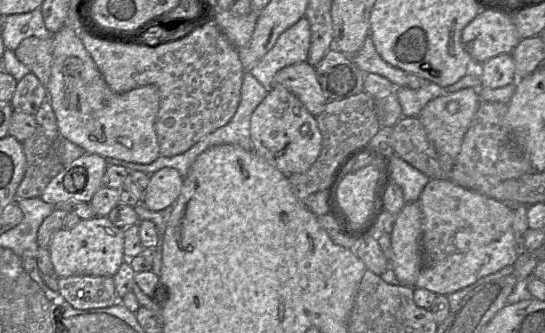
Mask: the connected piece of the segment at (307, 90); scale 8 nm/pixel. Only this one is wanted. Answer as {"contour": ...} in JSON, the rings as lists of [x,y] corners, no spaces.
{"contour":[[[307,61],[282,68],[273,78],[273,86],[275,85],[290,90],[315,117],[325,110],[328,103],[315,67]]]}

